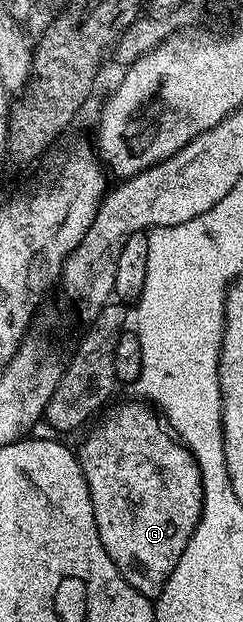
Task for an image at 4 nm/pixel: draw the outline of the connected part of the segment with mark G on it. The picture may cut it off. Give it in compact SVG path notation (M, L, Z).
M136 399L131 400L126 402L125 405L118 406L97 427L96 434L89 441L81 443L80 449L78 448L78 456L82 471L86 475L86 483L90 487L90 499L94 507L94 521L98 527L98 535L102 539L102 547L106 547L106 555L110 555L110 559L114 559L114 567L118 567L118 571L124 576L126 583L130 583L130 587L137 589L144 597L155 599L160 596L160 592L166 587L174 567L178 567L178 563L182 559L182 551L186 551L186 543L190 543L190 535L194 535L194 531L200 522L202 507L204 506L202 475L198 463L192 458L192 452L169 432L165 422L158 416L157 410L151 404L141 403Z

